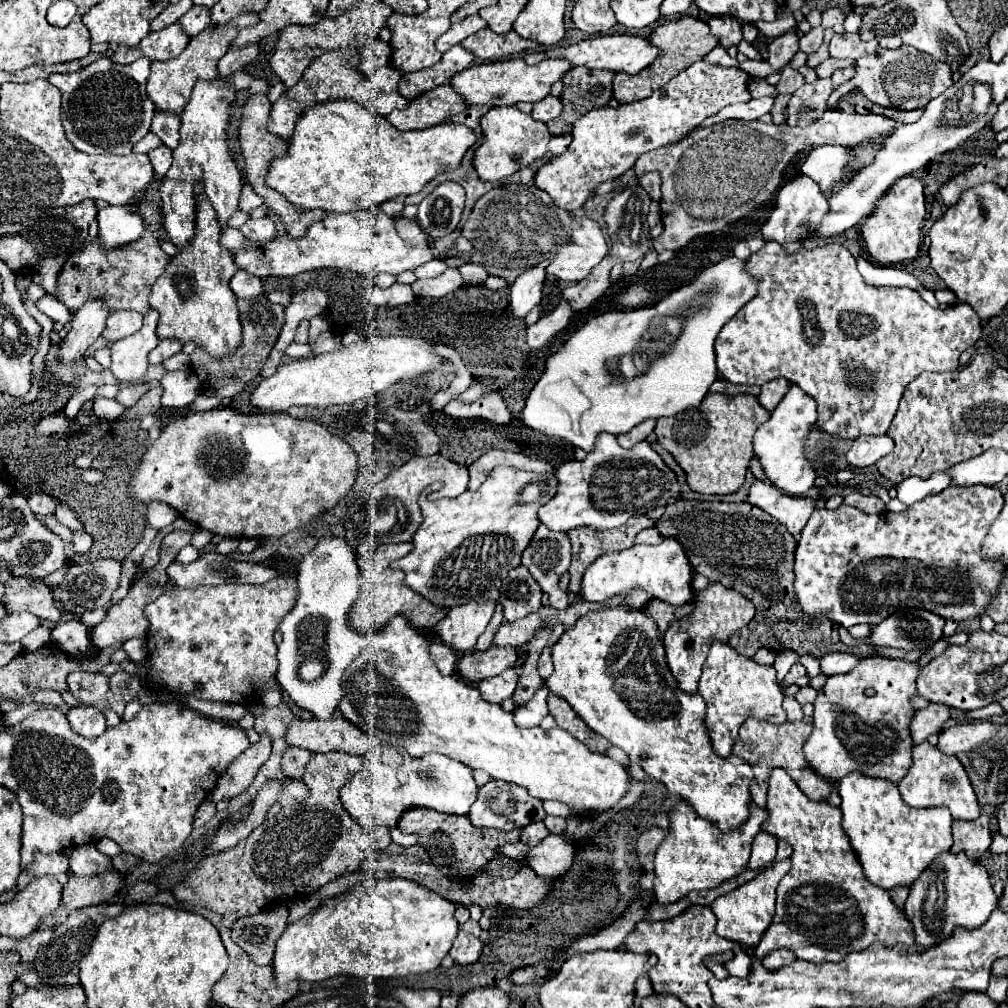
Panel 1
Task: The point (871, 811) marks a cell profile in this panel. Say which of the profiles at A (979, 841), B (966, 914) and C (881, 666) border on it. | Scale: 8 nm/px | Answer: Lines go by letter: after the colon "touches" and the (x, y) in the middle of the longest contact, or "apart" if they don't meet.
A: touches (951, 834)
B: touches (928, 866)
C: touches (869, 776)

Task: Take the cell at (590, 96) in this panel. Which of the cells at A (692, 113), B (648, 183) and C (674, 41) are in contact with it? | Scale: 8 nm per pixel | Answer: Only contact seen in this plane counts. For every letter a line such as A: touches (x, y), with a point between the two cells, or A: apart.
A: touches (585, 114)
B: apart
C: touches (612, 85)

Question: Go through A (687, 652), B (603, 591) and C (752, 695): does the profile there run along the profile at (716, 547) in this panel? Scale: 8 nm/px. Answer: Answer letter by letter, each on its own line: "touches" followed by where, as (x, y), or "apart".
A: touches (743, 596)
B: touches (683, 548)
C: touches (738, 652)

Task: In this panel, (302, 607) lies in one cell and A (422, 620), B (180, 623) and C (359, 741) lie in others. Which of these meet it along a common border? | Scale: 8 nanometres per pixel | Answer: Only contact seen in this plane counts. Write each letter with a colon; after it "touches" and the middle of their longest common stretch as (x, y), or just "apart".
A: touches (358, 594)
B: touches (294, 602)
C: touches (326, 718)

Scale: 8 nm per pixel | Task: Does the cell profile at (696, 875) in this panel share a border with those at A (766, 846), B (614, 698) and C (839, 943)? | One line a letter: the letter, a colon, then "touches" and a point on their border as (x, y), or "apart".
A: touches (751, 848)
B: touches (713, 823)
C: touches (767, 817)

